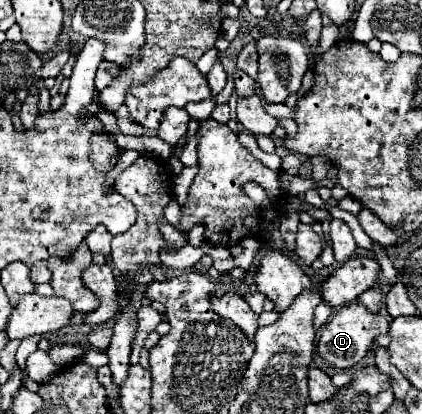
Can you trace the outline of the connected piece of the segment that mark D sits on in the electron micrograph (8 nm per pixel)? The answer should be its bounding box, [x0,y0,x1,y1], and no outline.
[317,303,389,369]

